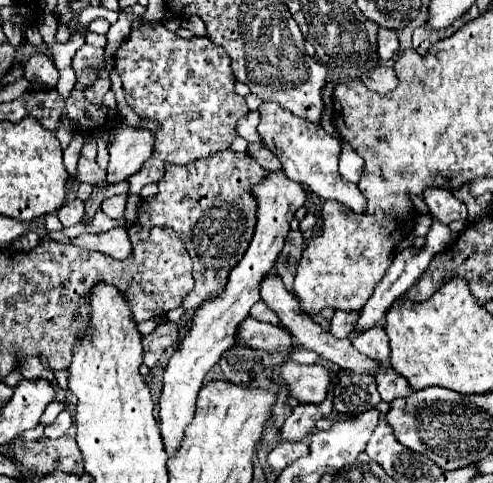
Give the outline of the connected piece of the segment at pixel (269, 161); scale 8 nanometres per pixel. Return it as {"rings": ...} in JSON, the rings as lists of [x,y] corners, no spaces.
{"rings":[[[257,141],[257,143],[251,143],[251,145],[247,147],[247,151],[249,151],[249,155],[251,155],[259,165],[263,165],[267,171],[281,169],[281,163],[277,161],[277,157],[275,157],[265,145],[261,145],[259,141]]]}

